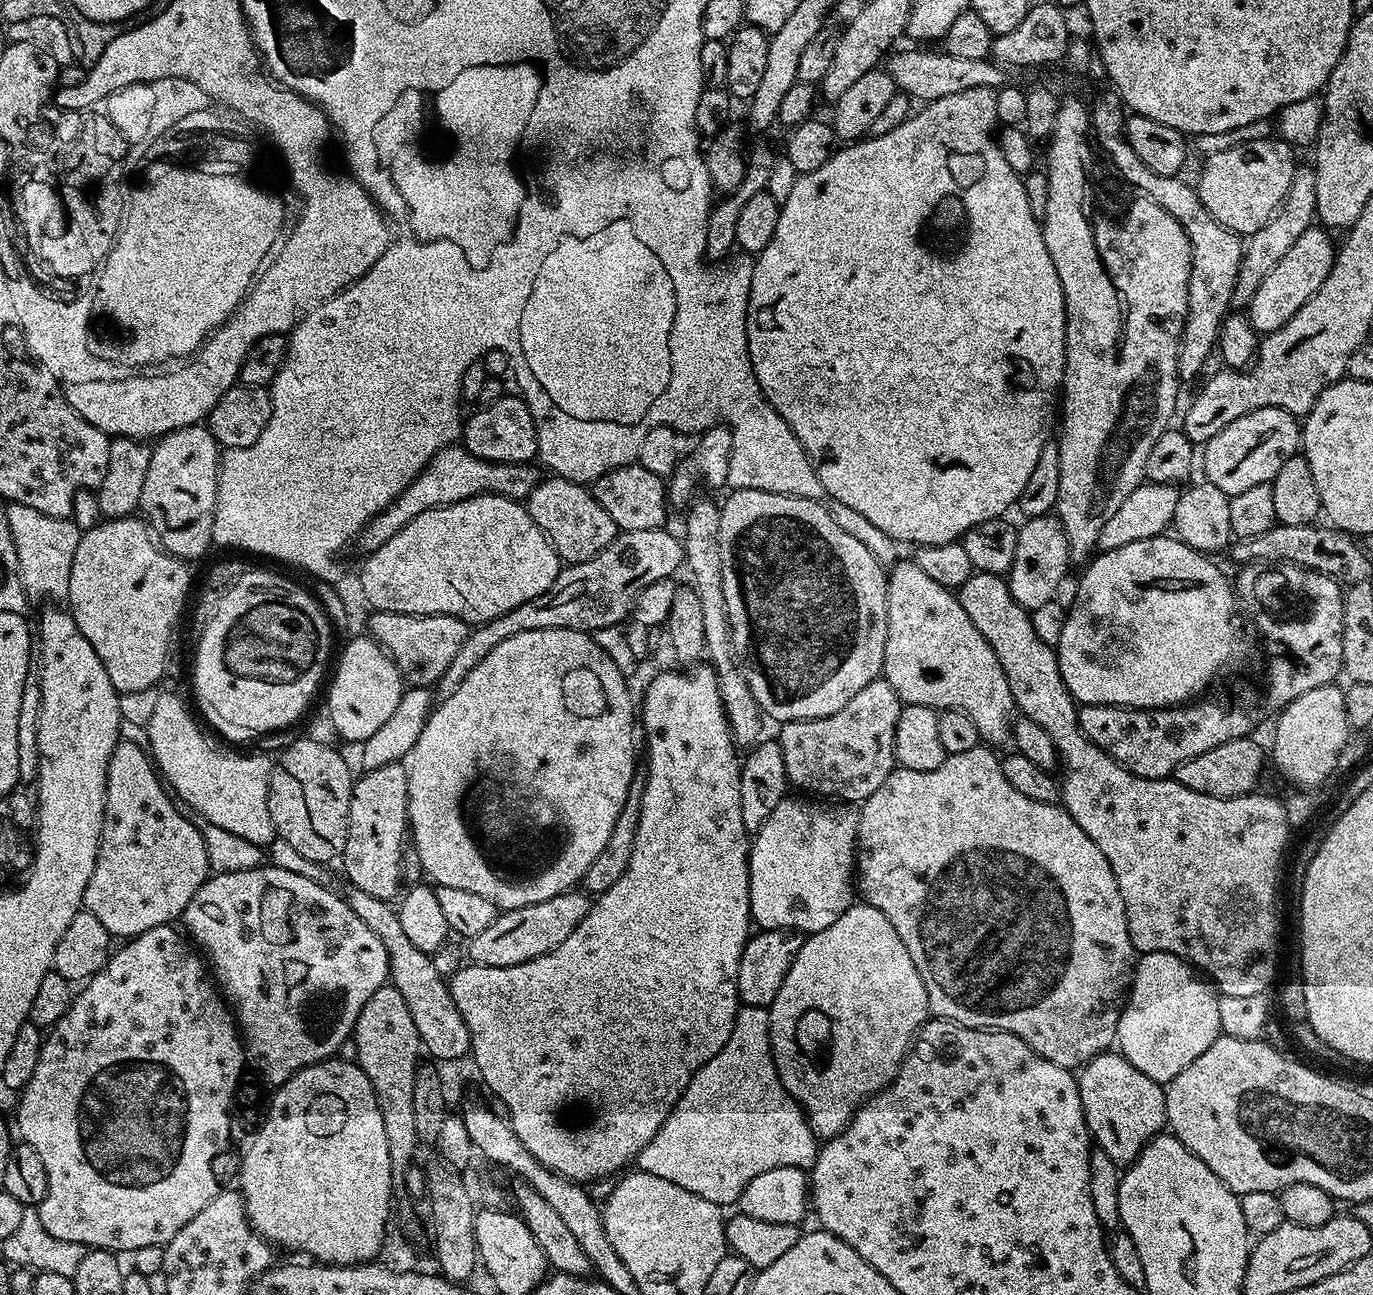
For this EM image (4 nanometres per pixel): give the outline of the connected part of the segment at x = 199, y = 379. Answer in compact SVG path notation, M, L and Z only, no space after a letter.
M292 168L287 179L292 184L293 190L300 195L300 217L297 218L292 233L288 237L287 235L283 237L278 251L271 257L267 267L256 276L247 296L233 310L228 320L196 349L184 371L176 373L168 370L165 376L132 374L129 375L132 376L129 380L117 378L114 381L90 381L67 385L64 388L66 402L70 402L74 411L82 418L86 418L86 422L102 430L109 438L125 436L131 440L152 442L167 432L207 421L214 406L218 406L222 394L237 387L240 368L244 365L250 350L262 337L291 333L297 322L304 319L312 309L319 308L333 296L340 295L355 280L365 276L374 266L374 262L382 258L390 243L389 221L376 207L376 201L357 180L352 179L351 175L341 171L336 176L328 176L324 168Z

